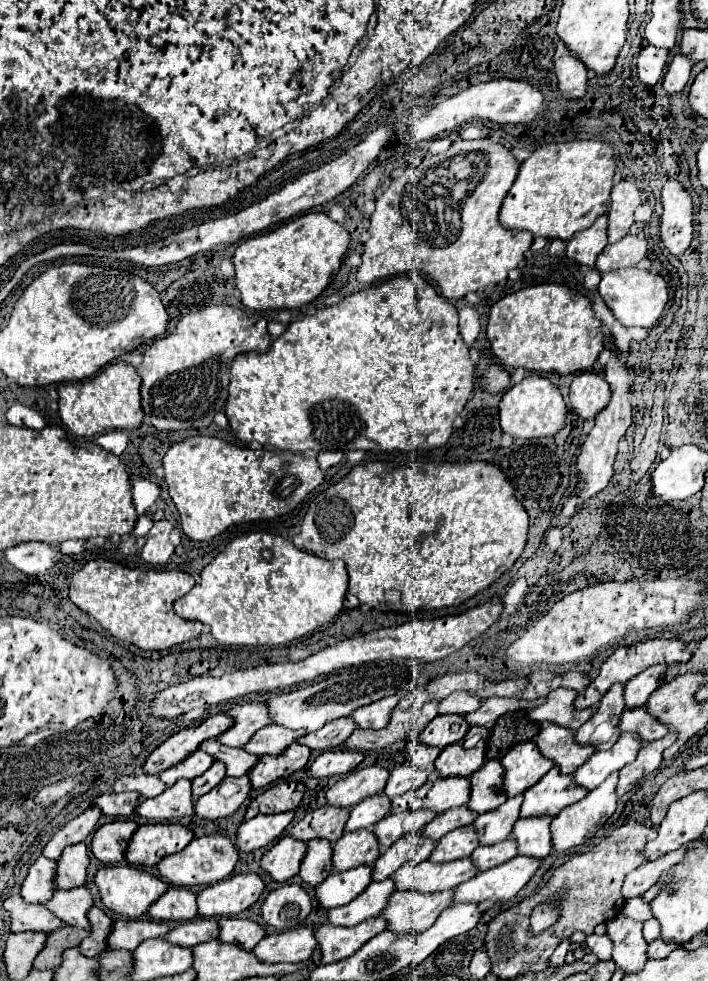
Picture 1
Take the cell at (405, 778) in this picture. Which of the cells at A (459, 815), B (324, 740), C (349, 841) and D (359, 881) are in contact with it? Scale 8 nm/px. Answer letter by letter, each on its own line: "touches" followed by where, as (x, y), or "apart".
A: apart
B: apart
C: apart
D: apart

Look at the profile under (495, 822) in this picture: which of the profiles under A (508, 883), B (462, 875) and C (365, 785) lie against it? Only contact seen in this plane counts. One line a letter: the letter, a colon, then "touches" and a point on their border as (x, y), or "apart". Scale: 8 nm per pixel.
A: apart
B: apart
C: apart

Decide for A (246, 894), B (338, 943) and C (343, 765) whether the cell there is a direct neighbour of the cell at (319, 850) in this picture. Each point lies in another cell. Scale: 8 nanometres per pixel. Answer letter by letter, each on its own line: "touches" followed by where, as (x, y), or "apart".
A: apart
B: apart
C: apart

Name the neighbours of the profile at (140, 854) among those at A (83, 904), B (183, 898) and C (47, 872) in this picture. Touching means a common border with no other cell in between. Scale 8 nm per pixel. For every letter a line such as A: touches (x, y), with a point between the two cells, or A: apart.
A: apart
B: apart
C: apart

